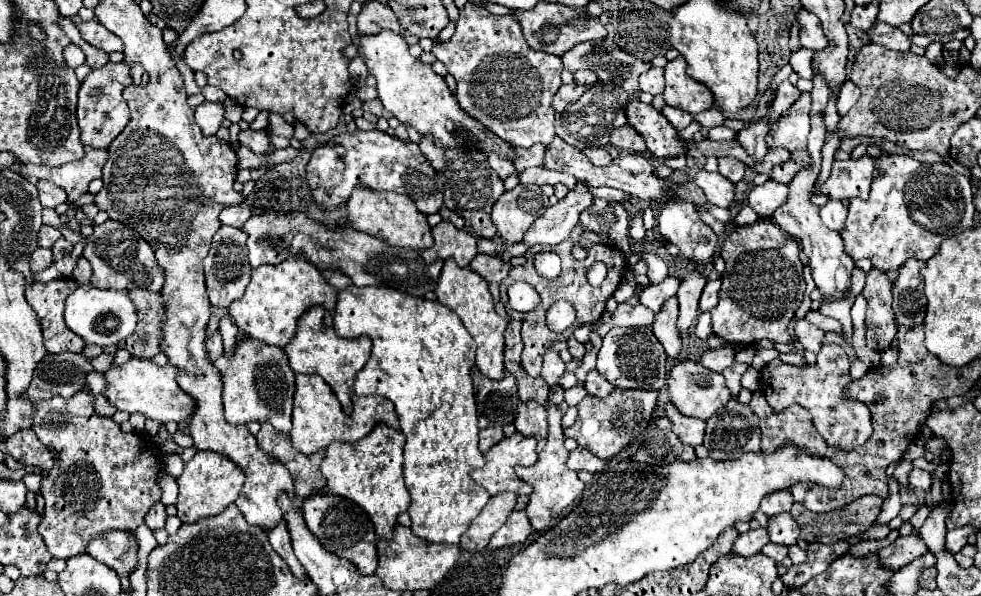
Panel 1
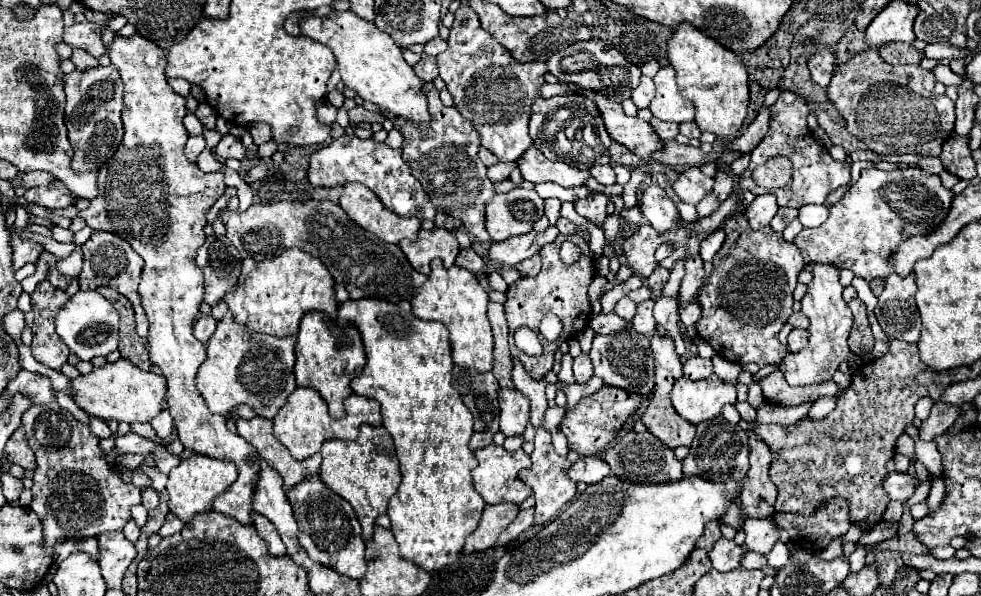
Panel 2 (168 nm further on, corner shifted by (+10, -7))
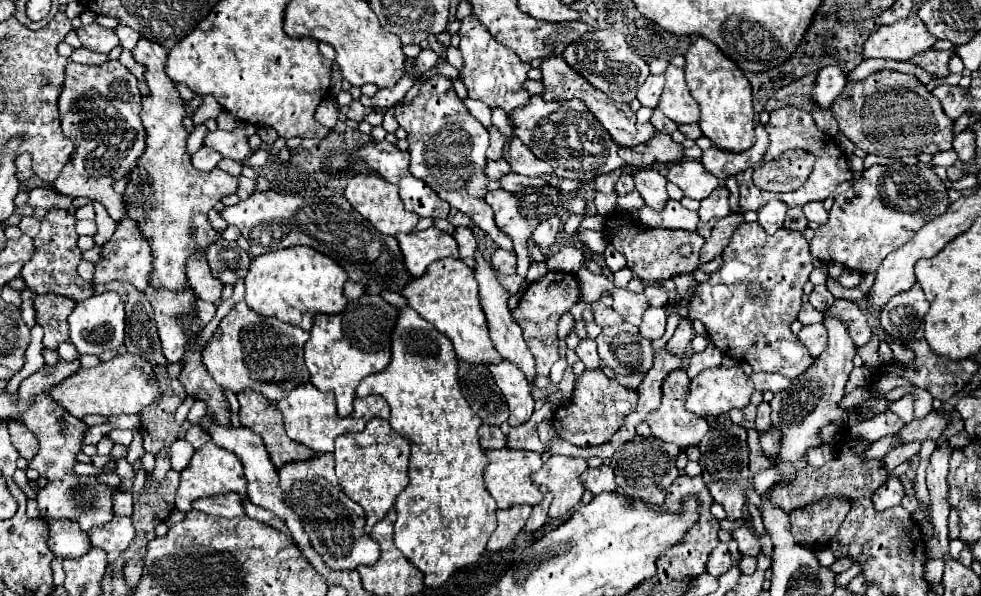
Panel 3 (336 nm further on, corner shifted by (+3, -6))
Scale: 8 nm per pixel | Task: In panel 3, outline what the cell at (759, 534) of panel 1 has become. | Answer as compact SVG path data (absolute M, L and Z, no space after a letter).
M720 543L708 557L708 563L706 563L706 573L714 575L714 577L720 577L722 573L726 573L728 569L732 567L732 559L730 559L730 551L724 543Z

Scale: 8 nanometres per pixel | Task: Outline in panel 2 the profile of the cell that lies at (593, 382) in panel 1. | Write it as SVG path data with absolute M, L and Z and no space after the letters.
M581 354L573 360L573 374L575 374L575 382L577 384L587 384L593 376L593 366L591 366L591 358Z

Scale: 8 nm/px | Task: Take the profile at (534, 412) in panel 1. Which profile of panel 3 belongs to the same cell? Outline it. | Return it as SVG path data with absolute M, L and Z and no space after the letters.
M508 361L492 363L488 365L488 369L508 401L508 409L510 409L508 423L512 427L526 423L534 411L534 399L530 393L528 379L518 371L514 363L508 363Z

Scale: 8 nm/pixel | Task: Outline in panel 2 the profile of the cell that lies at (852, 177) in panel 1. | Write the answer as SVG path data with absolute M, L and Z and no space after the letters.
M785 90L779 100L771 106L771 122L769 122L769 132L765 134L765 140L761 140L761 144L757 144L757 148L751 152L751 162L749 168L741 174L741 182L739 188L741 190L751 190L753 194L763 194L763 188L757 186L757 182L753 180L753 170L761 164L765 164L769 158L775 156L785 156L791 160L793 164L793 176L787 184L787 188L777 188L775 196L777 196L777 204L779 206L789 206L789 208L801 208L805 204L825 204L827 196L841 188L847 186L851 180L851 164L849 162L835 162L829 152L817 144L817 140L813 138L813 134L807 128L807 118L809 114L809 106L795 94Z

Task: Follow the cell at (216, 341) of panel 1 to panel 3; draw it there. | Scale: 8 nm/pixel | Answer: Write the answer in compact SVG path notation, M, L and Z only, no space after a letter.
M198 301L198 317L200 317L204 323L210 323L210 319L214 317L214 313L216 313L216 305L214 305L214 303Z

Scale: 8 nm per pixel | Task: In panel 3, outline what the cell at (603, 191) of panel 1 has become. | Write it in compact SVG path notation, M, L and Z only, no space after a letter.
M506 173L498 183L500 183L502 189L508 189L508 191L520 191L528 185L548 185L546 181L542 181L538 177L524 177L524 175L518 175L518 173Z

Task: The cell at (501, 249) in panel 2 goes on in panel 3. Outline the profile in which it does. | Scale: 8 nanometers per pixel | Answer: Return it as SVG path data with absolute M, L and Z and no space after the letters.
M496 249L490 263L492 263L494 271L498 271L500 275L514 275L516 273L516 255L508 253L504 249Z

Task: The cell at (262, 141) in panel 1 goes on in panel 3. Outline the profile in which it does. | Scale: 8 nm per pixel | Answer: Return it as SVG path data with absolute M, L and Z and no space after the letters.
M214 131L204 137L204 145L218 151L222 157L244 163L252 153L248 147L248 137L242 131Z

